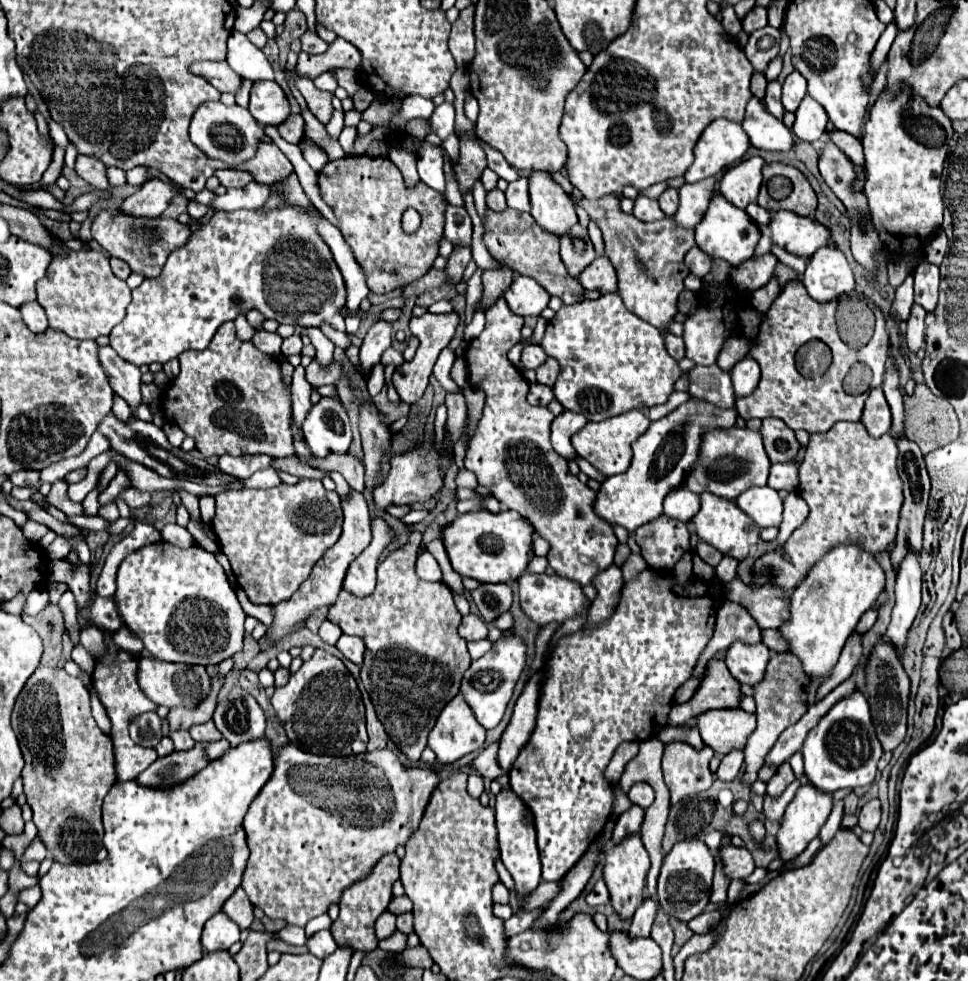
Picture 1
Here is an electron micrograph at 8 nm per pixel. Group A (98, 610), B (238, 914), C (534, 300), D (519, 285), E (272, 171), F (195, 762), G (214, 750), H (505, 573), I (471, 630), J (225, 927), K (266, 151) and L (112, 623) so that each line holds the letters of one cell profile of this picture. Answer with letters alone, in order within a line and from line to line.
A L
B
C D
E K
F
G
H
I
J

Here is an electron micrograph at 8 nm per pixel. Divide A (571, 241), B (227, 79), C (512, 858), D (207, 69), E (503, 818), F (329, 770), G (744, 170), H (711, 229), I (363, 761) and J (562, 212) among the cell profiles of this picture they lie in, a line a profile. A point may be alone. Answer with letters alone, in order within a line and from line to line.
A
B D
C E
F I
G
H
J

